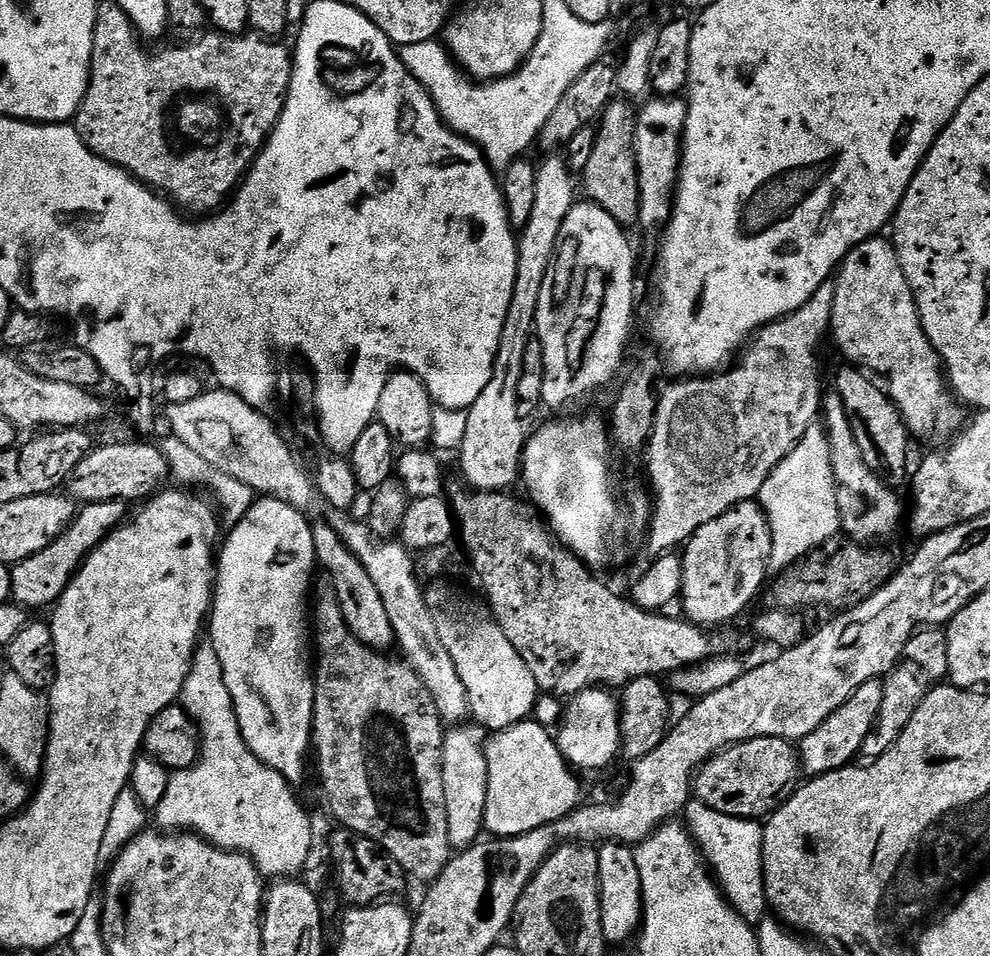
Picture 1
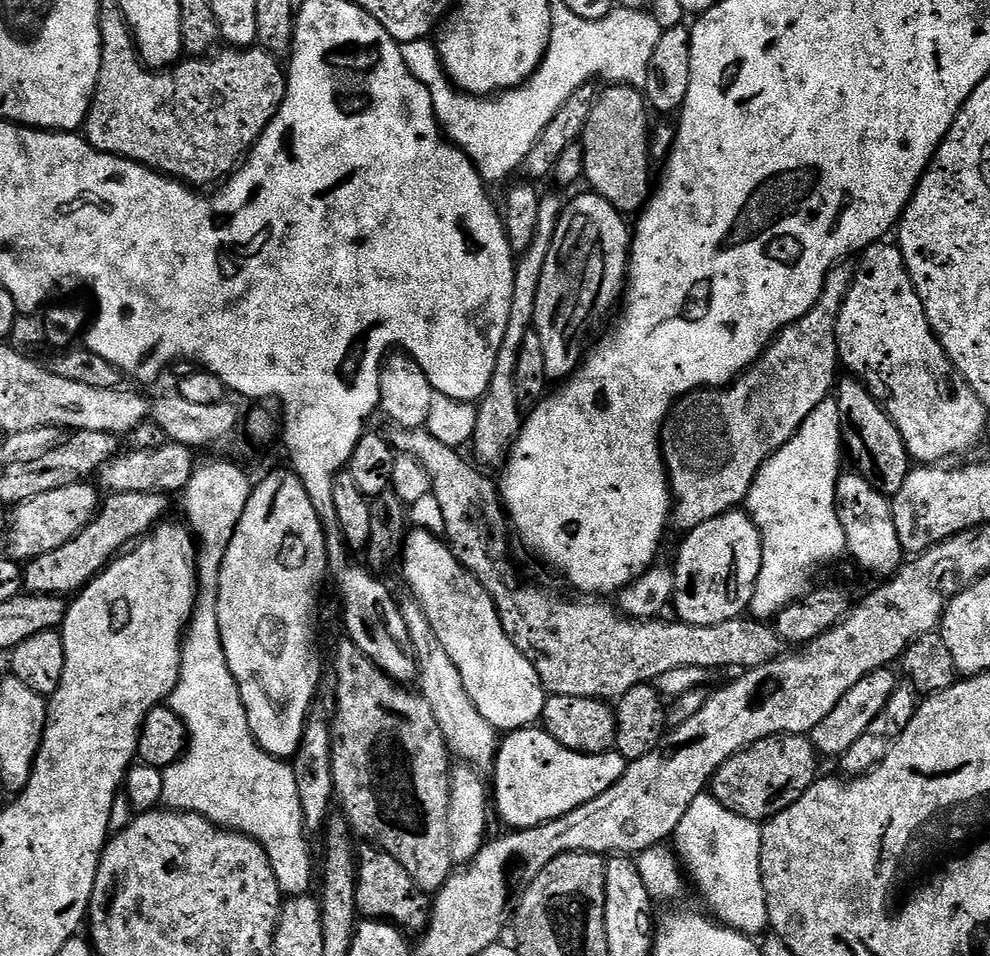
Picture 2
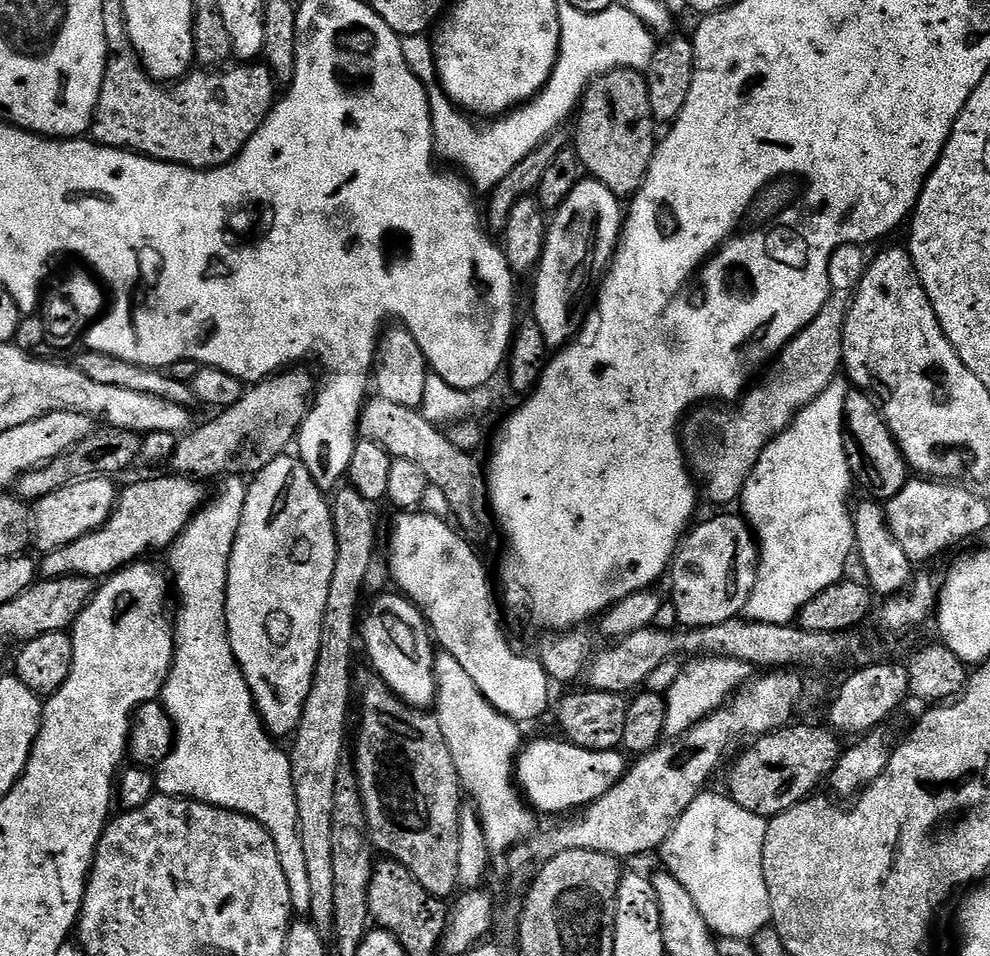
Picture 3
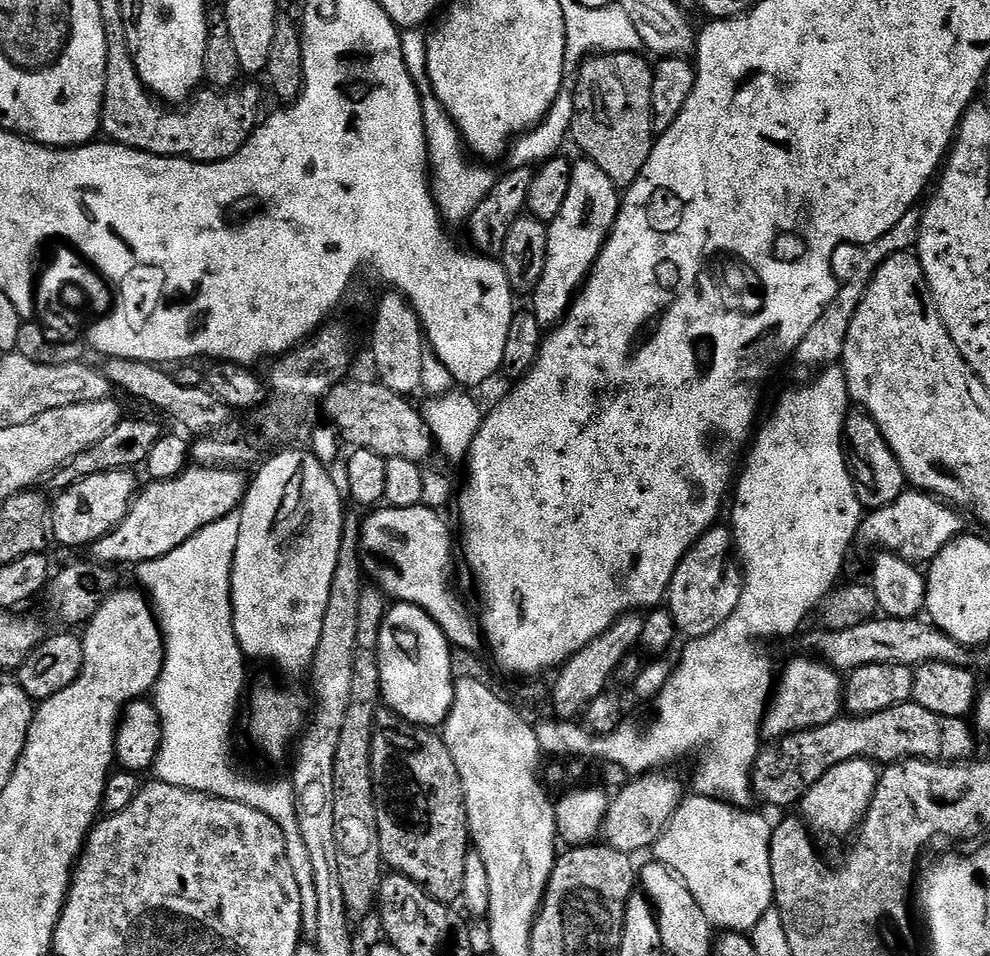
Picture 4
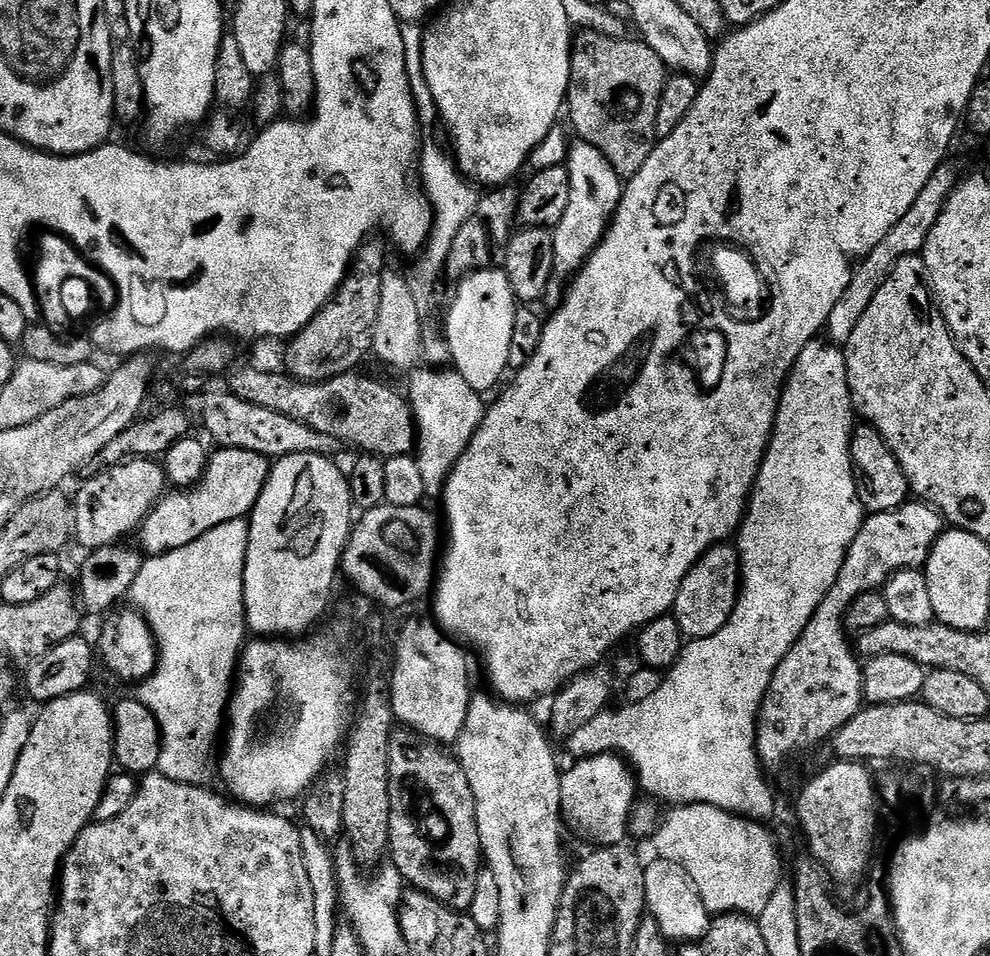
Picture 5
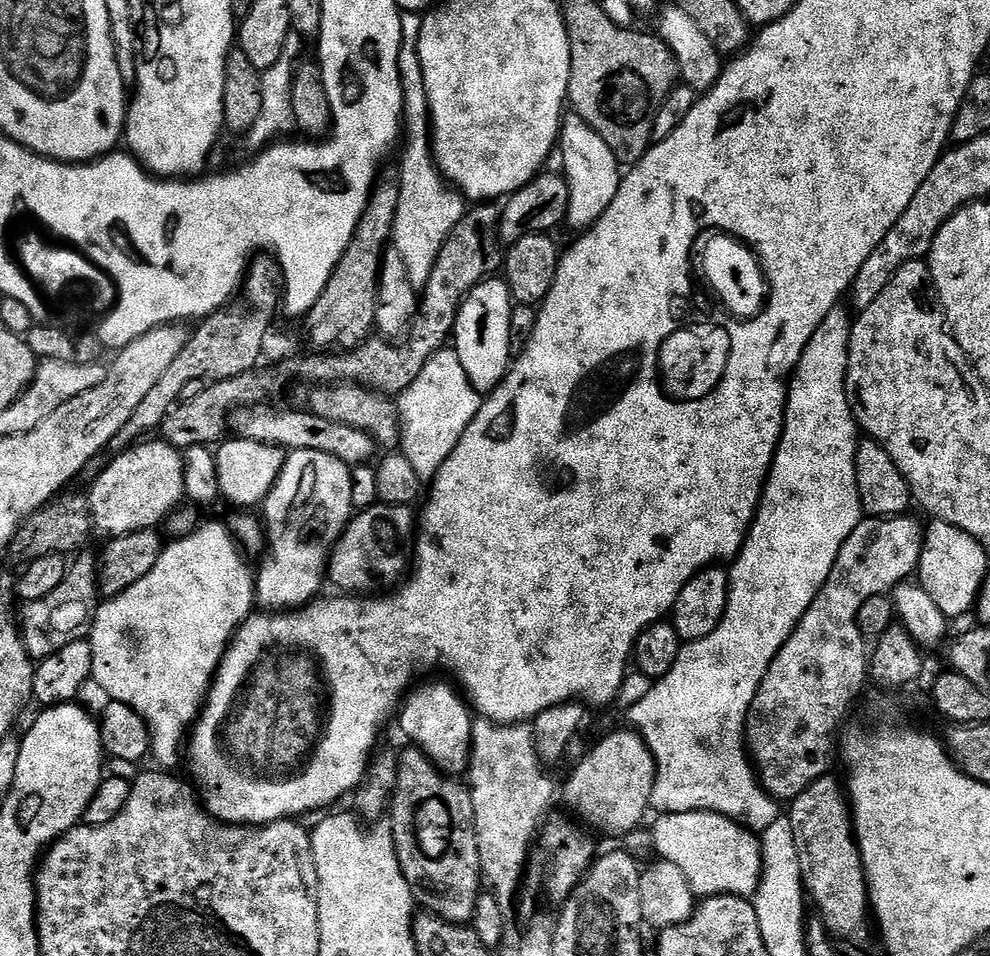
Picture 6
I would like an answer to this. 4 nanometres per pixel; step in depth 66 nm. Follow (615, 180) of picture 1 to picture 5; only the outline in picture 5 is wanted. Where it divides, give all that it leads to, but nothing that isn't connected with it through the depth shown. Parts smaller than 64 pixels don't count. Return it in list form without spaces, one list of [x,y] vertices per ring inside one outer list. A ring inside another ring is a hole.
[[[584,30],[573,39],[572,42],[572,65],[570,66],[570,82],[568,83],[568,98],[566,101],[566,116],[572,119],[572,128],[577,132],[579,139],[583,143],[594,146],[602,152],[606,158],[606,162],[610,162],[610,166],[614,166],[614,170],[621,178],[631,178],[634,174],[638,174],[638,170],[642,170],[642,165],[646,163],[646,158],[650,158],[652,149],[658,143],[656,135],[656,119],[658,118],[658,98],[662,98],[662,90],[664,83],[670,75],[669,69],[665,68],[662,58],[658,58],[658,54],[654,54],[654,50],[650,50],[650,46],[639,38],[621,38],[618,36],[607,36],[601,32]]]

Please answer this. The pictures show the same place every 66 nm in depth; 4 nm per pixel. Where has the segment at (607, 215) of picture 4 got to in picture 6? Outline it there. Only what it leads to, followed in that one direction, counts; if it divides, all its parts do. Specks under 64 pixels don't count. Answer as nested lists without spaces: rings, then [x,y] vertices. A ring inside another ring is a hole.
[[[568,114],[563,117],[558,141],[558,155],[564,163],[563,177],[570,186],[570,206],[568,207],[567,227],[587,230],[606,214],[610,202],[614,202],[614,194],[618,194],[618,186],[622,179],[622,165],[617,160],[614,150],[598,138],[582,117]]]

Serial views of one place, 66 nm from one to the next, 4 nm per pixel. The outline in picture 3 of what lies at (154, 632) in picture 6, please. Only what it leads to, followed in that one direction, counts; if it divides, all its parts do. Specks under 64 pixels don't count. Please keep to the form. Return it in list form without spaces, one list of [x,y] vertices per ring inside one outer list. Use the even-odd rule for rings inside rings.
[[[229,476],[221,484],[224,485],[216,496],[216,504],[205,503],[167,553],[168,564],[172,567],[174,596],[180,599],[180,609],[174,612],[176,652],[172,655],[172,669],[164,683],[162,703],[176,728],[176,740],[170,754],[155,769],[156,788],[159,795],[196,800],[215,808],[240,812],[258,821],[274,838],[279,861],[290,885],[293,911],[306,916],[310,910],[310,882],[298,830],[291,757],[272,744],[270,733],[252,703],[252,691],[230,650],[226,626],[228,563],[234,550],[242,510],[246,506],[248,484],[239,476]]]

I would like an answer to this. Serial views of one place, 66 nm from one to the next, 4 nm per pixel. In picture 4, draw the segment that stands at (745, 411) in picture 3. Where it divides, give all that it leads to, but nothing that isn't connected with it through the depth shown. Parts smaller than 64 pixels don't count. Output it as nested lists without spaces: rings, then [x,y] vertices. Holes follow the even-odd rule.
[[[913,210],[900,219],[894,230],[886,230],[882,238],[869,244],[840,244],[838,250],[834,250],[832,272],[840,283],[836,289],[836,297],[834,302],[830,302],[830,306],[826,306],[826,310],[822,310],[822,318],[814,322],[810,334],[806,334],[806,338],[802,338],[802,342],[796,347],[794,360],[812,368],[811,370],[820,370],[825,366],[835,365],[843,357],[846,334],[850,334],[850,322],[870,286],[872,276],[882,266],[882,262],[886,262],[894,254],[915,249],[920,238],[920,217],[921,213]]]

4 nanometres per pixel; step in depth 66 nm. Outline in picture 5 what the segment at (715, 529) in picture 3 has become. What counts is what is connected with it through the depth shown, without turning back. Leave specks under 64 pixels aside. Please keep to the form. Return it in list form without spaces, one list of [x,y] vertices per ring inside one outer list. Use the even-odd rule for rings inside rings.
[[[731,543],[716,544],[682,578],[671,615],[675,617],[685,637],[693,640],[718,634],[730,618],[737,598],[740,597],[740,553]]]

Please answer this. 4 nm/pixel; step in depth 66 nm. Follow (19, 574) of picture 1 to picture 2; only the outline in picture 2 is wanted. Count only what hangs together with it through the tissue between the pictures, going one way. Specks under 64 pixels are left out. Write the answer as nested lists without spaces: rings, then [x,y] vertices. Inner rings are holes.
[[[113,492],[105,495],[96,517],[78,534],[74,534],[74,538],[70,538],[66,546],[58,546],[58,550],[50,550],[50,554],[42,554],[23,565],[25,589],[33,596],[64,596],[79,592],[97,574],[103,572],[129,545],[147,536],[167,517],[164,515],[168,512],[168,500],[169,497],[163,492]]]

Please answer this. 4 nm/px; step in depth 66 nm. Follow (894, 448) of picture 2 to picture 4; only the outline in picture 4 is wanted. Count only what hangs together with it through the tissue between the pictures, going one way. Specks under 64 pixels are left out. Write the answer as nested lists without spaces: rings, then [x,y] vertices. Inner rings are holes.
[[[849,411],[848,417],[844,420],[844,439],[850,449],[848,466],[852,473],[852,483],[856,485],[856,493],[860,499],[861,509],[871,510],[882,506],[890,506],[890,502],[894,502],[905,492],[906,481],[904,479],[904,471],[894,454],[894,450],[890,450],[886,438],[882,438],[882,430],[878,428],[878,422],[874,422],[874,418],[870,418],[870,414],[866,411]]]

